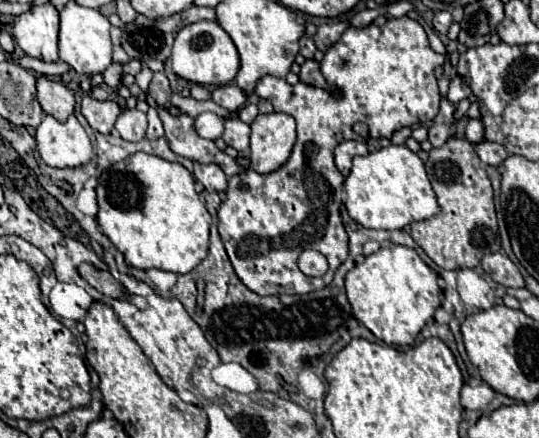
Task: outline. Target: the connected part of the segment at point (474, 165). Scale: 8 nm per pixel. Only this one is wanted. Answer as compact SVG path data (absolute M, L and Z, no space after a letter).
M451 137L443 147L429 151L425 169L441 213L427 221L411 223L411 237L443 269L477 267L483 255L501 249L501 241L495 217L493 187L479 163L479 157L475 155L475 149L465 139Z

